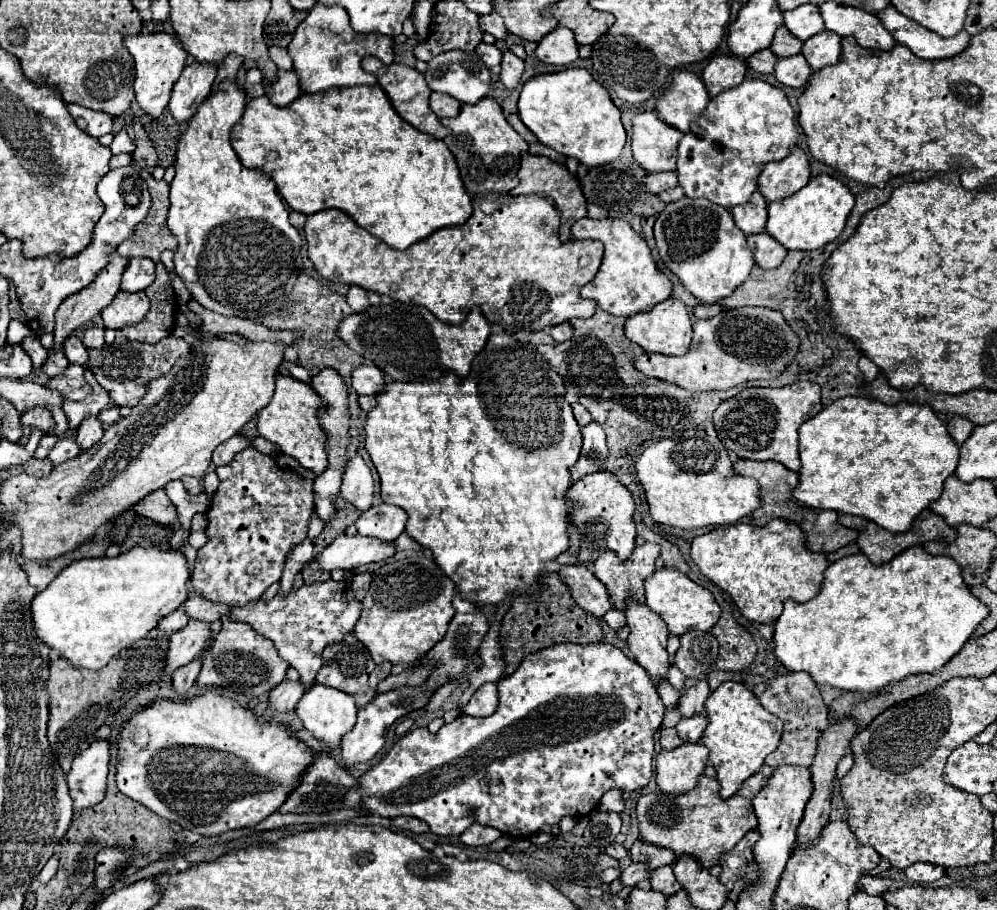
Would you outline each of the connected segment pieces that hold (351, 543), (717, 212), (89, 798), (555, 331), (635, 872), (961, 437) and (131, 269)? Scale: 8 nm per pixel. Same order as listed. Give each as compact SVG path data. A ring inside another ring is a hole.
M338 536L328 548L314 556L310 568L332 572L334 568L358 568L370 562L384 562L396 554L394 542L382 542L370 536Z
M684 196L678 202L668 204L654 224L654 236L664 266L682 280L686 290L706 304L714 304L720 298L730 296L734 288L738 288L738 284L742 284L750 274L754 260L760 268L778 268L788 252L766 232L748 236L746 244L746 236L734 224L730 210L706 198Z
M106 740L92 742L84 752L80 752L72 760L66 784L70 798L74 800L74 812L92 808L104 798L108 762L110 762L110 744Z
M560 324L560 326L554 326L550 330L550 336L556 340L556 342L566 342L572 338L572 326L570 324Z
M630 864L626 870L620 872L620 882L628 888L634 888L640 880L646 878L646 868L642 868L642 864Z
M954 416L954 418L948 422L946 428L948 428L948 434L952 436L952 440L954 440L956 444L962 444L962 442L972 434L974 424L972 424L970 420L966 420L966 418Z
M132 258L122 274L122 290L140 292L146 290L154 282L156 264L150 258Z

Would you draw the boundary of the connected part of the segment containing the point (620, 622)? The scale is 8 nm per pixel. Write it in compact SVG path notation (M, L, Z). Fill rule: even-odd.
M610 610L610 612L606 612L606 614L602 616L602 620L604 620L614 632L618 632L620 628L626 626L626 618L624 618L624 614L618 612L618 610Z

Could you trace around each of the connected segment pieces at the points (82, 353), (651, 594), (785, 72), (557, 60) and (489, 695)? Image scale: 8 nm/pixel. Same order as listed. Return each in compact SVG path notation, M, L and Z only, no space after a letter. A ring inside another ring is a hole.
M76 332L70 334L70 336L64 340L62 348L64 348L66 358L68 358L72 364L86 364L86 350L84 350L84 344L82 344L82 340L80 340L80 336L78 336Z
M660 568L654 572L652 578L646 580L646 604L652 612L660 614L662 620L668 626L668 632L674 636L682 636L690 630L712 630L712 626L718 622L720 618L720 606L716 604L714 596L698 586L696 582L692 582L686 574L678 572L678 570L670 570L670 568Z
M794 54L790 58L778 58L774 66L774 76L780 84L790 88L802 88L806 86L808 78L812 74L812 68L804 60L802 54Z
M556 26L550 34L546 34L536 48L536 56L544 64L566 66L578 60L578 44L570 32L570 28Z
M482 684L474 696L470 698L468 706L462 708L468 716L490 716L498 708L498 688L496 684Z

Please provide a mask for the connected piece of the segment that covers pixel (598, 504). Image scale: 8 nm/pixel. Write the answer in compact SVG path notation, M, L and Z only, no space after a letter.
M600 470L574 482L566 492L566 500L572 502L570 522L580 530L580 564L594 562L606 550L612 550L620 560L626 560L632 554L636 538L636 526L632 522L634 500L630 492L626 492L626 488L622 488L618 480L610 476L610 472Z

